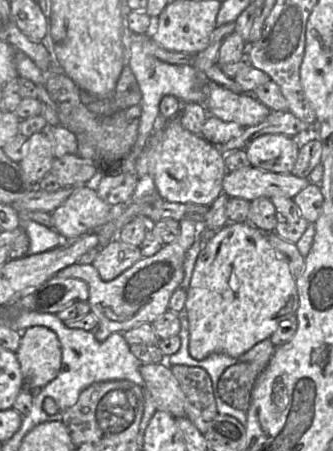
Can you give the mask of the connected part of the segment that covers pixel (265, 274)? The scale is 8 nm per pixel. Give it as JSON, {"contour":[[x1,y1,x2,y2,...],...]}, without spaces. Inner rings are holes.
{"contour":[[229,222,203,243,194,266,182,313,189,322,189,353,196,360,213,353,238,358,257,343,269,339,283,319,296,313,298,306,296,279,287,262,268,241,266,233,247,222]]}

